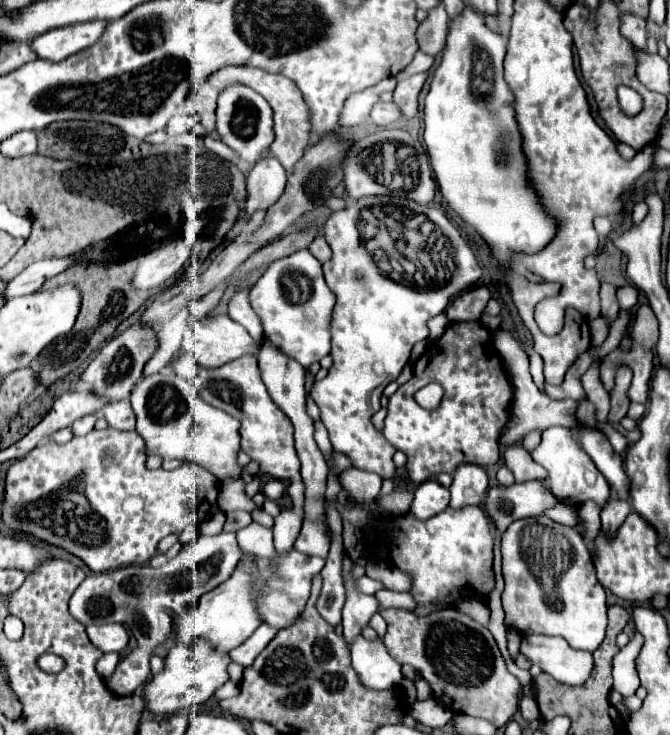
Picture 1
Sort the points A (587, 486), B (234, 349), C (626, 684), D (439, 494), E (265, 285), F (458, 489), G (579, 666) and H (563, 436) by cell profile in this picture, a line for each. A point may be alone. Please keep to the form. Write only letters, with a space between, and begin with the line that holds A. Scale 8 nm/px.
A H
B
C
D
E
F
G

